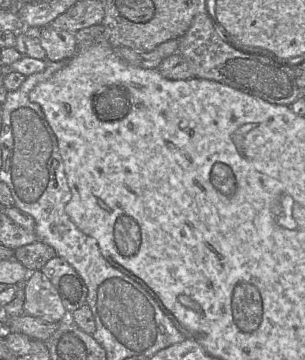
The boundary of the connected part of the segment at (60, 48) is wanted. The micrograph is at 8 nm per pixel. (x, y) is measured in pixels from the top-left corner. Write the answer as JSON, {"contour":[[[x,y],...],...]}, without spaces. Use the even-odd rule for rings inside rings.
{"contour":[[[45,26],[38,30],[38,36],[48,62],[69,59],[78,50],[74,33]]]}

